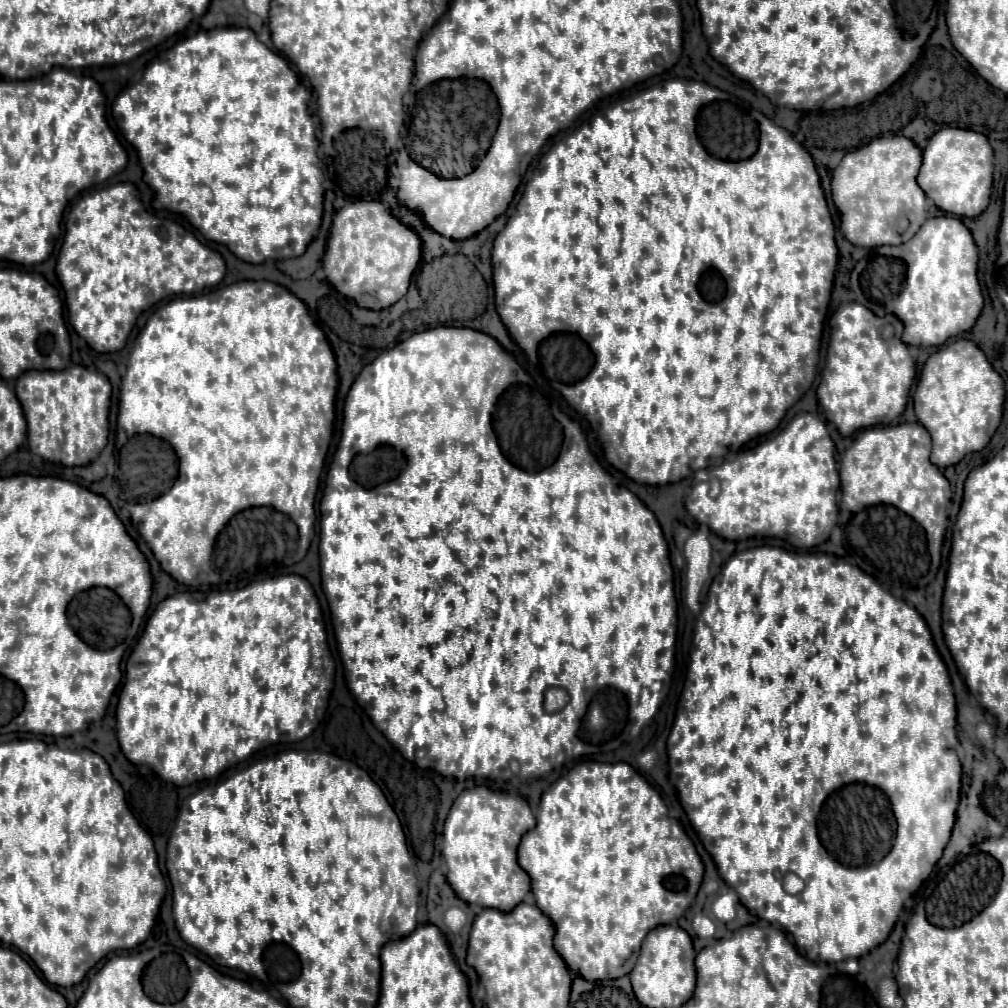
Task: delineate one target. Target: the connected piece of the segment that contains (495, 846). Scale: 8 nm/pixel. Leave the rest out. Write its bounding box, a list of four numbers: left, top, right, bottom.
[442,785,534,911]

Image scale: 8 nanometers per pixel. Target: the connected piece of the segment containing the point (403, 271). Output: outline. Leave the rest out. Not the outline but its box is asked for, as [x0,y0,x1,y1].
[324,201,422,309]

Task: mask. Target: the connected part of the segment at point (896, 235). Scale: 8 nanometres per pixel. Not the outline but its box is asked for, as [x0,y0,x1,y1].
[832,137,926,247]

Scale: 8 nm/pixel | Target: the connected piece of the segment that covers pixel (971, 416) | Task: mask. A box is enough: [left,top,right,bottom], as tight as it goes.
[914,339,1004,469]

